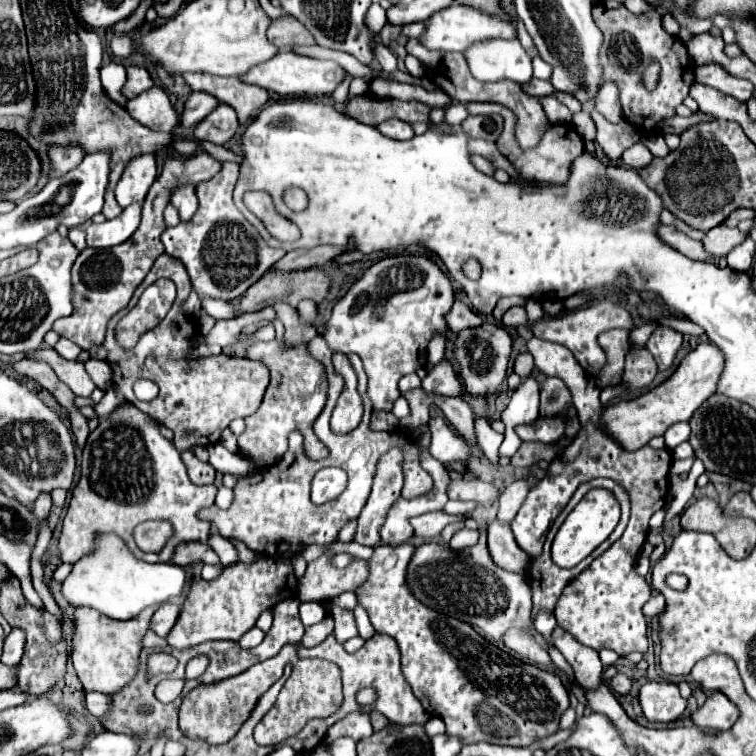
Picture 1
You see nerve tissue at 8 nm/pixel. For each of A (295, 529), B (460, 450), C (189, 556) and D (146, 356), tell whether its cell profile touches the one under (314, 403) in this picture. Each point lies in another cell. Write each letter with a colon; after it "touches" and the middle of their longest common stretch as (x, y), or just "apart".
A: touches (326, 380)
B: apart
C: apart
D: touches (266, 387)

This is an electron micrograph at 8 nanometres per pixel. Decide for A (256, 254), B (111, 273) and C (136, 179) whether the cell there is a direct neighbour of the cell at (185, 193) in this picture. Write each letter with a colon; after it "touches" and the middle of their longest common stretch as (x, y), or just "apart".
A: touches (197, 205)
B: touches (177, 186)
C: apart

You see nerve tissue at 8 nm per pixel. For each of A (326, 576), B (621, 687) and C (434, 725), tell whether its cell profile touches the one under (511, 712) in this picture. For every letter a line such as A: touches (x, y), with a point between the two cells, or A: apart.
A: touches (366, 575)
B: apart
C: touches (442, 720)

